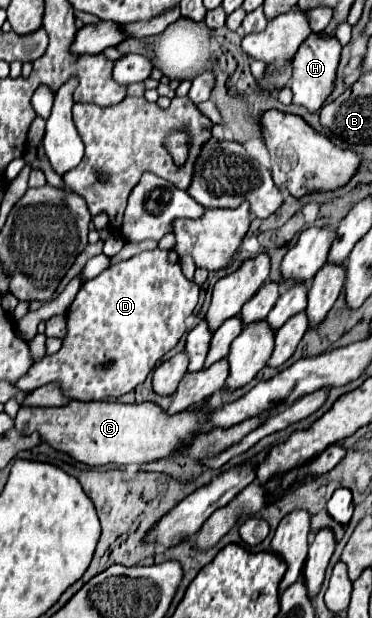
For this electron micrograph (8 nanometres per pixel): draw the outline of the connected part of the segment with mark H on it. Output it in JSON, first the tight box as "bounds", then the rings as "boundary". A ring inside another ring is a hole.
{"bounds":[290,33,340,113],"boundary":[[[312,33],[308,37],[308,41],[304,41],[304,45],[300,45],[296,57],[294,57],[294,73],[290,79],[290,89],[294,93],[294,103],[306,107],[310,113],[316,113],[324,101],[330,97],[332,89],[334,89],[334,81],[336,81],[336,69],[338,69],[338,61],[340,61],[340,43],[334,37],[332,41],[324,41],[320,39],[318,33]]]}

